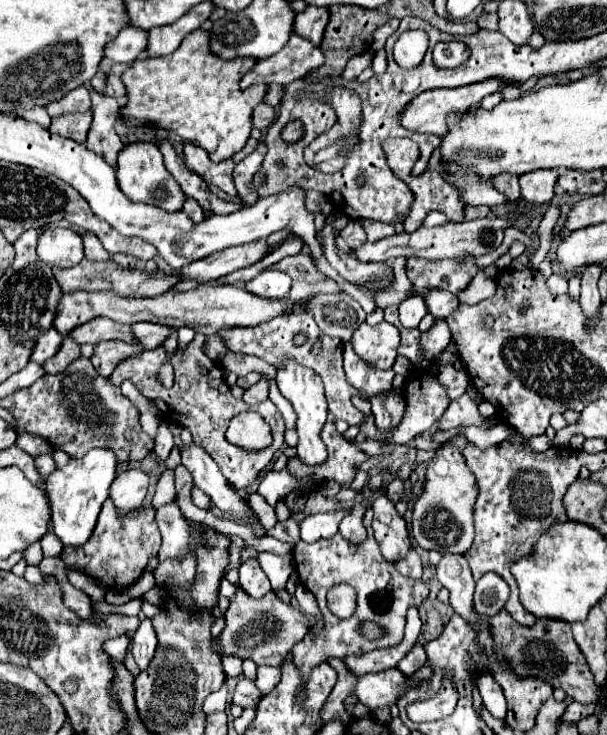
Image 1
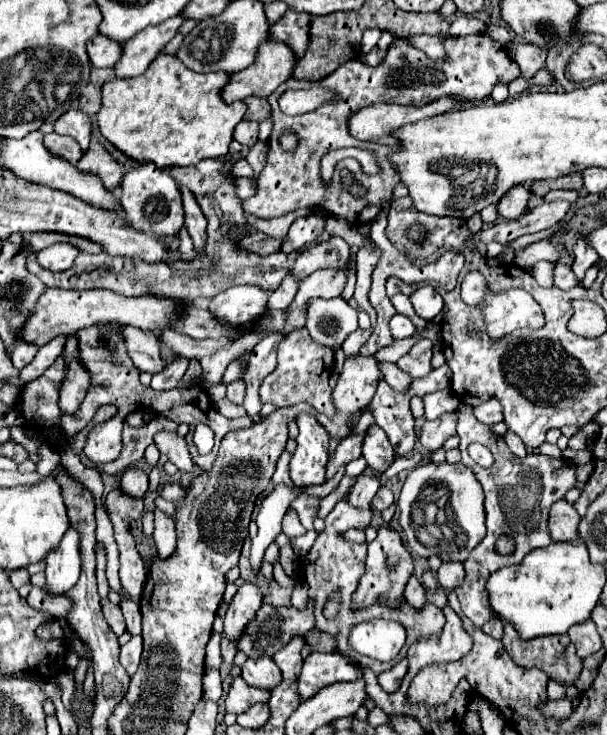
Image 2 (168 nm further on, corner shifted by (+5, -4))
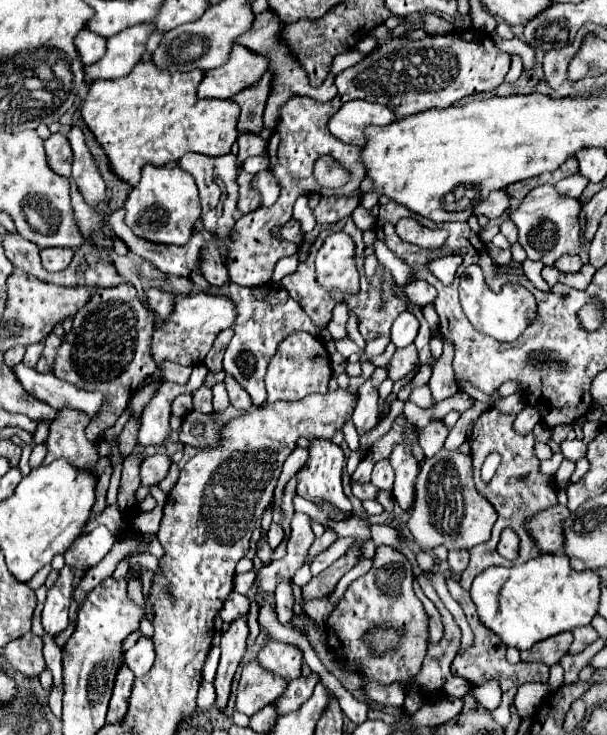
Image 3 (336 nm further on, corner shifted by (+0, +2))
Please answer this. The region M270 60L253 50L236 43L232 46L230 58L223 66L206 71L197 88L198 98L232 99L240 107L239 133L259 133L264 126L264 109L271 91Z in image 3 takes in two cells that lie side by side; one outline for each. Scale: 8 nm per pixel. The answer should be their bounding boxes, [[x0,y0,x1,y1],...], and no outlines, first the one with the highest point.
[[197,43,270,99],[232,73,271,133]]

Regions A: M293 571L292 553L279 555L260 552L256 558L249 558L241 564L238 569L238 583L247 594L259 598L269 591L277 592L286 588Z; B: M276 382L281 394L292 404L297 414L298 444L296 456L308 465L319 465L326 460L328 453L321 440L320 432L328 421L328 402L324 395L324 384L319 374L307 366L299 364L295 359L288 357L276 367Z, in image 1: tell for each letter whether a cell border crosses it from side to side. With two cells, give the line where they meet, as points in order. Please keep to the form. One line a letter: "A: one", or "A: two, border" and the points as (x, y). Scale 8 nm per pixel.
A: two, border (256, 556), (264, 573), (272, 590)
B: one

